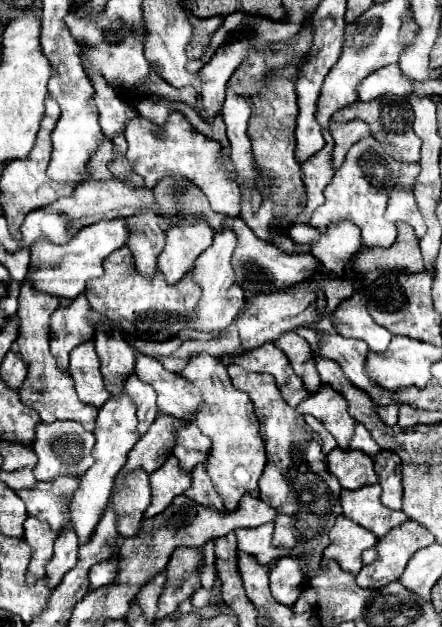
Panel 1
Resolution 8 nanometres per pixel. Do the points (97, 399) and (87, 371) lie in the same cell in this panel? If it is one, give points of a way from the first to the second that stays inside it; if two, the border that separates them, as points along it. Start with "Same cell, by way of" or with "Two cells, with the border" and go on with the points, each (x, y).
Same cell, by way of (95, 385)

